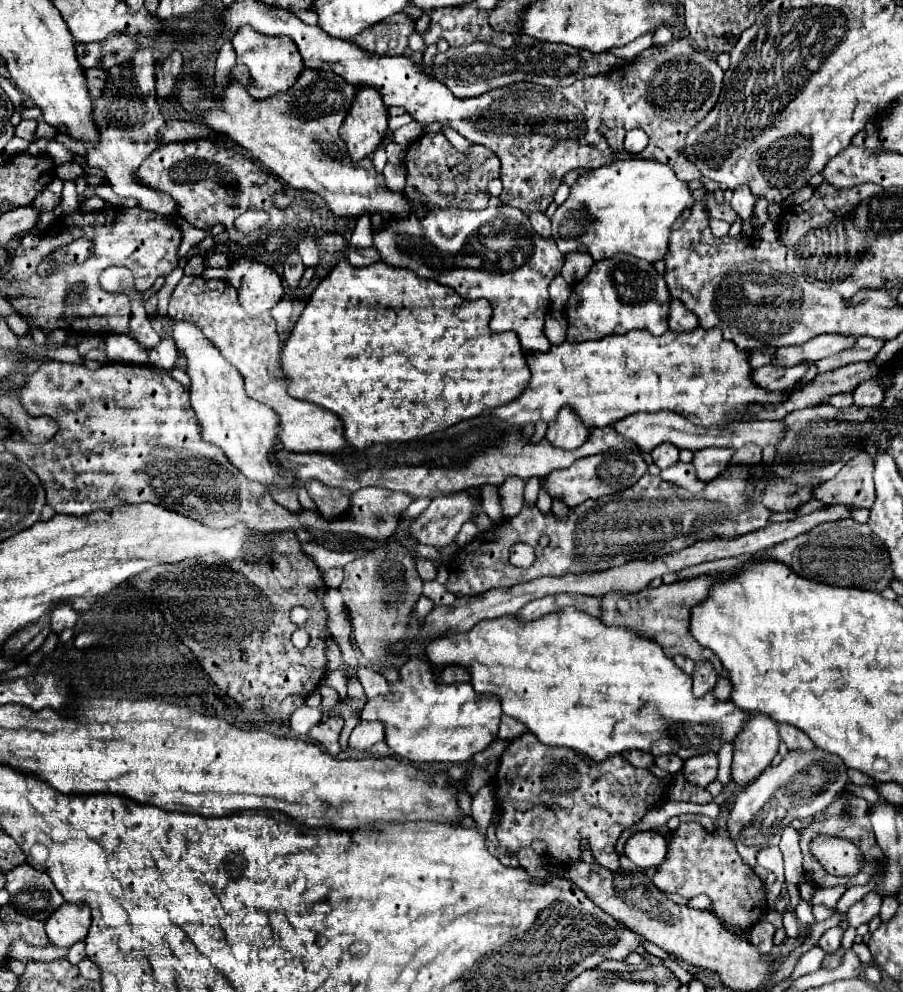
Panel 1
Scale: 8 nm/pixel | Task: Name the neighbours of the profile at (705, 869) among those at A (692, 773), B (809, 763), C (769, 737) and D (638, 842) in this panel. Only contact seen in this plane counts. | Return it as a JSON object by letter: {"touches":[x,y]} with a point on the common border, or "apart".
{"A":"apart","B":{"touches":[738,851]},"C":"apart","D":{"touches":[666,852]}}

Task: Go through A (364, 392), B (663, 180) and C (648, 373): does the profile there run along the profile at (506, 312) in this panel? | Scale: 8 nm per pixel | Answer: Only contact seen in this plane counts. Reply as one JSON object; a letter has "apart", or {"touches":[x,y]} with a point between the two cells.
{"A":{"touches":[462,298]},"B":{"touches":[557,246]},"C":{"touches":[539,351]}}

